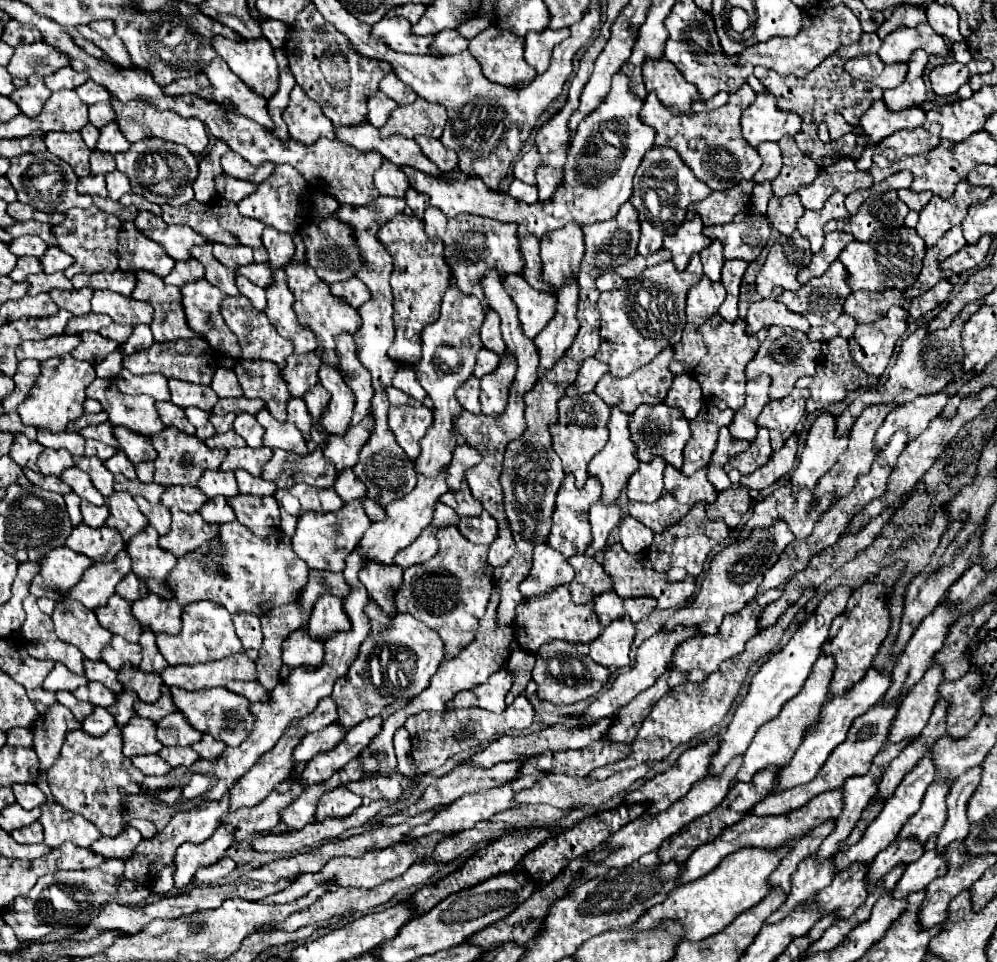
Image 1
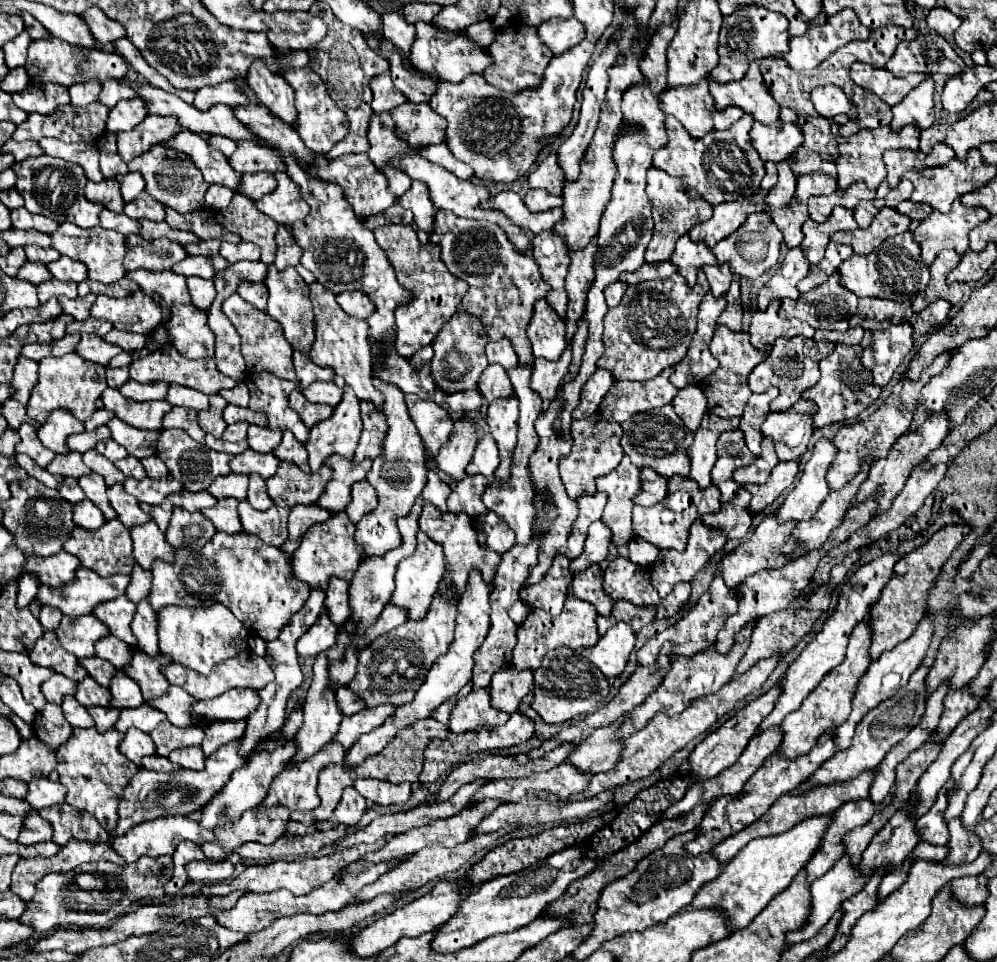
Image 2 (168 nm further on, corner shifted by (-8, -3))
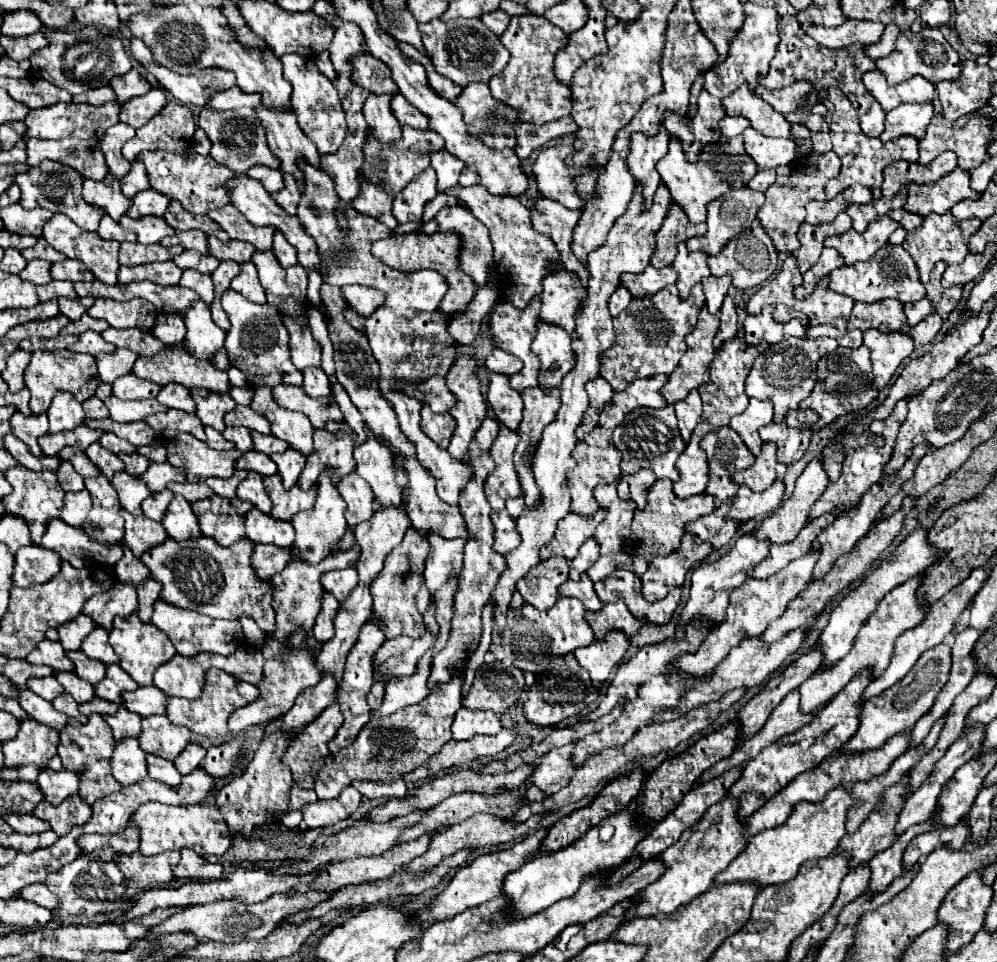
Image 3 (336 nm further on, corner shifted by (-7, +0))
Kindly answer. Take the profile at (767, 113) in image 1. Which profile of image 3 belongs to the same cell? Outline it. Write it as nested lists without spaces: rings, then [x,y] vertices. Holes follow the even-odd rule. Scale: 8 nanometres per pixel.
[[[754,128],[744,130],[744,152],[756,162],[758,170],[778,168],[796,160],[796,144],[792,140],[776,140],[760,136]]]

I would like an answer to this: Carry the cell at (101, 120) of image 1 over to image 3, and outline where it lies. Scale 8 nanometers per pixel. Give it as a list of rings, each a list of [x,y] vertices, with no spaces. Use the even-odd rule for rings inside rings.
[[[152,88],[148,94],[138,96],[138,98],[132,98],[132,100],[128,100],[128,102],[122,104],[120,122],[130,124],[132,128],[140,128],[152,116],[156,116],[166,104],[168,104],[168,98],[166,98],[164,90]]]

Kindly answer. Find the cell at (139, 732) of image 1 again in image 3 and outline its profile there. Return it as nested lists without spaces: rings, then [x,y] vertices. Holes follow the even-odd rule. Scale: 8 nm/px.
[[[124,740],[124,744],[116,744],[112,756],[112,776],[122,786],[136,784],[148,776],[146,752],[140,748],[138,740]]]

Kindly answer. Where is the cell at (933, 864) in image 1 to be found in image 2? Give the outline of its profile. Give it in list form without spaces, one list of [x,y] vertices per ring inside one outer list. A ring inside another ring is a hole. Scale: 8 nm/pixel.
[[[953,819],[953,823],[949,825],[949,853],[943,859],[943,863],[949,865],[967,865],[971,861],[977,859],[977,855],[981,853],[981,841],[975,835],[975,831],[965,831],[965,827],[961,827],[961,819]]]

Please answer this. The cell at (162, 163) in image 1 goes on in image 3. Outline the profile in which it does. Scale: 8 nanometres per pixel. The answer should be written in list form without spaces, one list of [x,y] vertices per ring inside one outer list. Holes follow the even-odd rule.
[[[142,152],[138,156],[140,162],[144,162],[150,186],[158,192],[164,192],[170,198],[176,198],[182,202],[182,206],[192,214],[208,214],[216,208],[224,208],[226,204],[232,204],[230,192],[226,188],[226,182],[234,178],[234,172],[230,168],[224,168],[222,164],[216,164],[212,156],[200,156],[196,152]]]

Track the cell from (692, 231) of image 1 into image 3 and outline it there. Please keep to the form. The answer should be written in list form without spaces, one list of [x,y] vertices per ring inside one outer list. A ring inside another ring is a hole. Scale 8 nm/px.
[[[680,244],[678,248],[678,254],[676,254],[676,260],[672,262],[674,270],[680,274],[678,282],[676,282],[676,288],[680,292],[680,298],[688,298],[690,290],[694,284],[702,282],[702,278],[708,278],[710,272],[708,272],[708,264],[706,264],[706,254],[704,252],[688,252],[684,244]]]

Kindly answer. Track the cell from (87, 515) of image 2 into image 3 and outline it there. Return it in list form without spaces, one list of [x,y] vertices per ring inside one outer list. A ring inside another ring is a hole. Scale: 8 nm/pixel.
[[[86,488],[80,492],[68,492],[64,498],[64,508],[60,518],[70,526],[80,526],[86,520],[88,508],[92,508],[92,500]]]

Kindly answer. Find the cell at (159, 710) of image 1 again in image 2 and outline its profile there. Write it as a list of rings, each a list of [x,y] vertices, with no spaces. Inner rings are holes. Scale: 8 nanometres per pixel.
[[[143,703],[141,707],[121,711],[121,717],[119,717],[115,729],[125,733],[129,727],[137,727],[137,729],[141,729],[145,733],[151,733],[163,721],[167,721],[167,715],[163,711],[159,711],[159,709]]]

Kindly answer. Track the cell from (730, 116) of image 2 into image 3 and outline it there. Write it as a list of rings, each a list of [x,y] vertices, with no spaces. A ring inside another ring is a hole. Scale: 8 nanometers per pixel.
[[[726,116],[724,120],[720,120],[720,130],[722,130],[722,134],[728,136],[728,138],[742,134],[748,126],[750,126],[748,120],[744,120],[742,116]]]

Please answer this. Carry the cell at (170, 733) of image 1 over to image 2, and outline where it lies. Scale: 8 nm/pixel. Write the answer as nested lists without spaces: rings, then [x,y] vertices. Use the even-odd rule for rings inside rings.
[[[169,721],[161,723],[161,727],[155,727],[149,735],[157,747],[157,755],[161,755],[161,757],[167,757],[171,751],[181,749],[181,747],[199,745],[205,739],[205,731],[201,727],[181,729]]]

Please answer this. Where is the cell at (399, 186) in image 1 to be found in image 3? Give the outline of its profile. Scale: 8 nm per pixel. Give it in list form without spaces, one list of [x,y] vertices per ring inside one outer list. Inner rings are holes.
[[[370,94],[364,104],[364,116],[368,128],[372,128],[376,138],[386,144],[392,144],[400,138],[400,124],[390,110],[390,100],[392,94],[382,94],[382,96]]]

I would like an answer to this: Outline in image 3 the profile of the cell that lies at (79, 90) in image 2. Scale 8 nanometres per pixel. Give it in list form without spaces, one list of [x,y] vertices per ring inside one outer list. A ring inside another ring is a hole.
[[[106,84],[106,86],[100,86],[100,88],[94,88],[94,90],[88,90],[84,94],[78,94],[74,96],[74,102],[84,102],[84,104],[94,104],[94,106],[100,106],[100,104],[106,104],[106,102],[114,102],[116,96],[114,96],[114,90]]]

